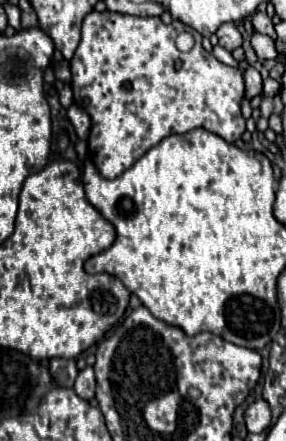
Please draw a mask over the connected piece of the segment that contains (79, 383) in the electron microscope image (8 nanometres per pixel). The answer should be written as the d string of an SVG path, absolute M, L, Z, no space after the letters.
M87 366L79 372L79 376L77 376L75 384L73 384L73 390L77 392L77 396L81 396L85 400L91 400L95 396L95 374L93 374L93 367Z

